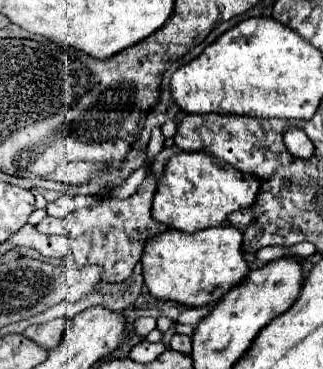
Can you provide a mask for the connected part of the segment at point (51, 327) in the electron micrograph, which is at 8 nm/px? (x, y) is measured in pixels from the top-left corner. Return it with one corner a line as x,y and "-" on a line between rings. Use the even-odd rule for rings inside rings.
56,318
56,320
50,320
46,324
40,324
40,326
28,326
24,330
24,336
28,336
30,340
34,340
36,344
44,346
46,350
52,350
64,338
66,328
68,328
66,318

